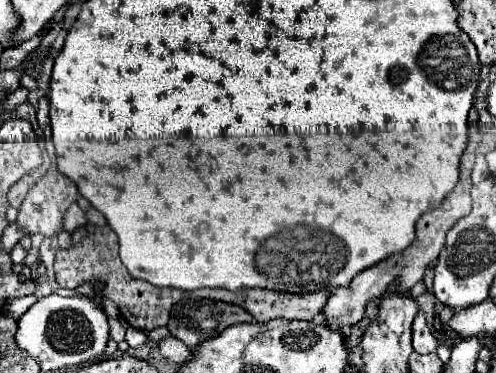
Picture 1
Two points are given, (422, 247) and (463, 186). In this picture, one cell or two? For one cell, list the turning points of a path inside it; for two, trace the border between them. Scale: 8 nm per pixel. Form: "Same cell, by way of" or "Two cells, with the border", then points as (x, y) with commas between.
Same cell, by way of (446, 214)

